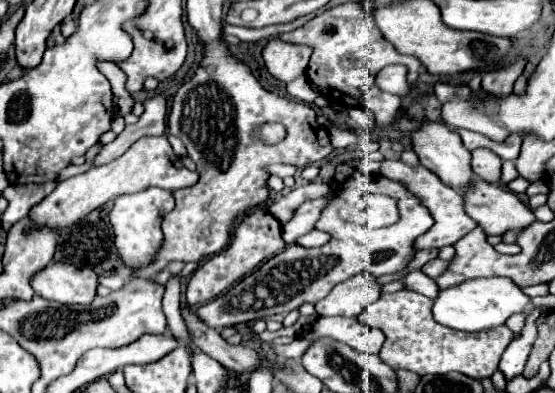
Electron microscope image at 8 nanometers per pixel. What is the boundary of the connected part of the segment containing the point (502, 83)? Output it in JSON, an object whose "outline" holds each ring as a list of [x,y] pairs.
{"outline":[[[518,57],[508,67],[482,73],[482,89],[496,95],[496,97],[512,93],[512,85],[518,79],[518,75],[524,71],[524,65],[526,65],[526,57]]]}

